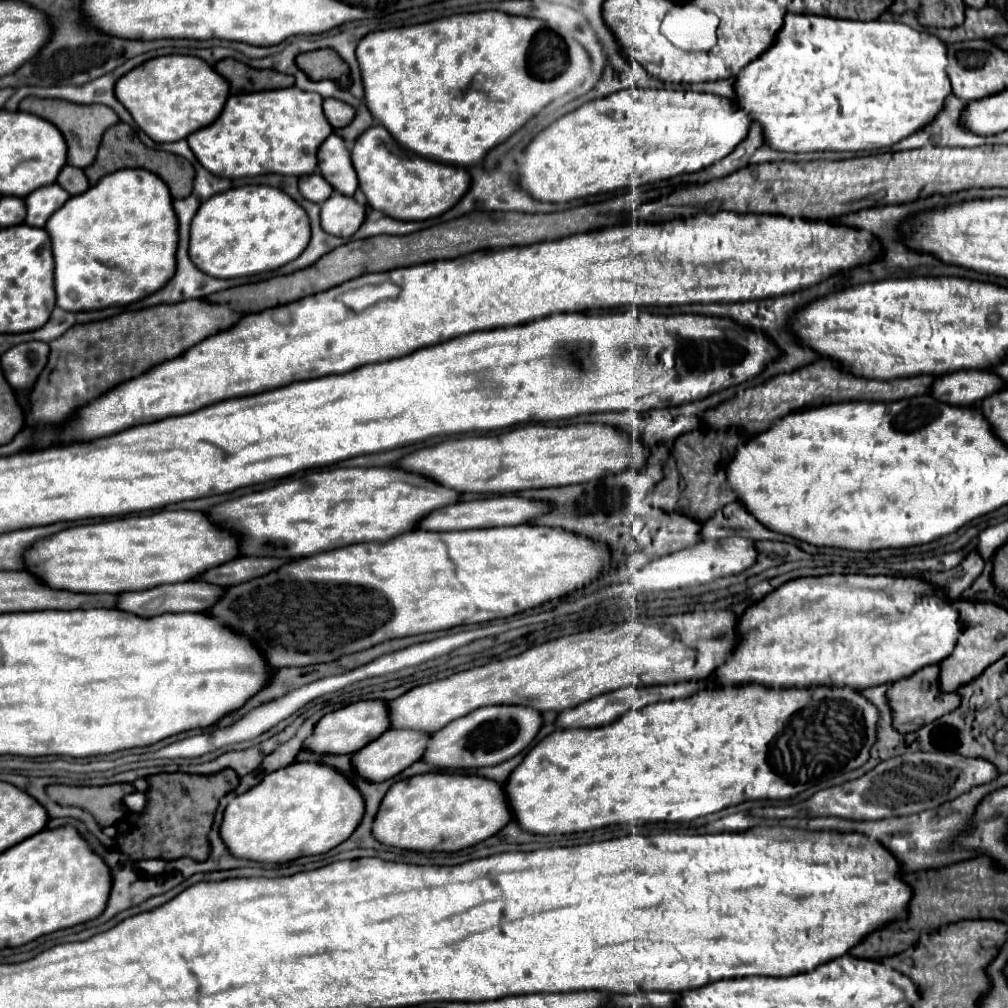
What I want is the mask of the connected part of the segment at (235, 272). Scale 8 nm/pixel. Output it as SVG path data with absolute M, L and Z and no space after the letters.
M243 185L201 203L191 221L189 257L211 277L235 279L287 265L303 253L309 239L307 213L287 193L269 185Z

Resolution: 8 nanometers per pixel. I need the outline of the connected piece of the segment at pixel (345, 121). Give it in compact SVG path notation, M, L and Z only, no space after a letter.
M325 99L323 111L325 111L325 117L327 117L327 121L331 123L333 129L349 125L353 115L355 115L355 109L351 105L339 101L339 99Z

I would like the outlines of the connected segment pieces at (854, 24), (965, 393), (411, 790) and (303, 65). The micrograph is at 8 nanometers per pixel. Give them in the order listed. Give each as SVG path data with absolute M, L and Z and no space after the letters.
M785 15L785 21L781 29L775 35L775 43L759 55L755 61L751 61L739 75L735 75L735 103L741 111L747 111L751 121L761 123L763 127L763 139L765 145L775 151L787 151L787 153L809 153L809 151L867 151L867 149L883 149L891 147L909 133L917 131L919 127L927 125L937 111L943 105L943 99L951 93L949 79L947 79L947 61L945 61L947 45L939 41L937 37L915 31L909 25L897 23L897 21L845 21L845 19L823 19L815 15Z
M955 371L937 377L931 395L943 403L969 407L1003 387L1005 381L993 371Z
M425 773L391 785L373 819L373 837L379 843L409 851L459 851L471 847L511 821L503 785L471 775Z
M331 49L301 53L297 55L297 65L313 81L331 79L331 81L337 81L341 87L349 87L349 67Z

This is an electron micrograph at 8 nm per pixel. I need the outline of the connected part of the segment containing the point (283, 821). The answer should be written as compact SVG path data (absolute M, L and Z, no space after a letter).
M291 763L229 801L219 837L237 859L277 865L327 853L355 831L361 817L363 799L343 775L321 763Z

